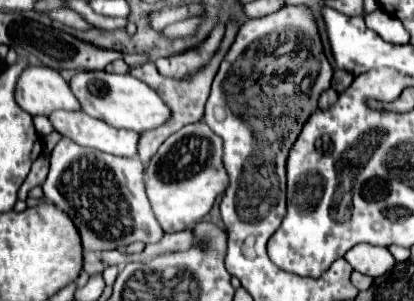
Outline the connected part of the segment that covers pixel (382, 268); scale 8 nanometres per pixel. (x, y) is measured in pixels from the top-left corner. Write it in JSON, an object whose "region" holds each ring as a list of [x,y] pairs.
{"region":[[[358,244],[352,250],[348,250],[344,258],[350,262],[350,266],[356,272],[362,272],[362,274],[368,274],[374,278],[380,274],[386,274],[396,264],[396,260],[388,252],[388,248],[372,246],[372,244]]]}

